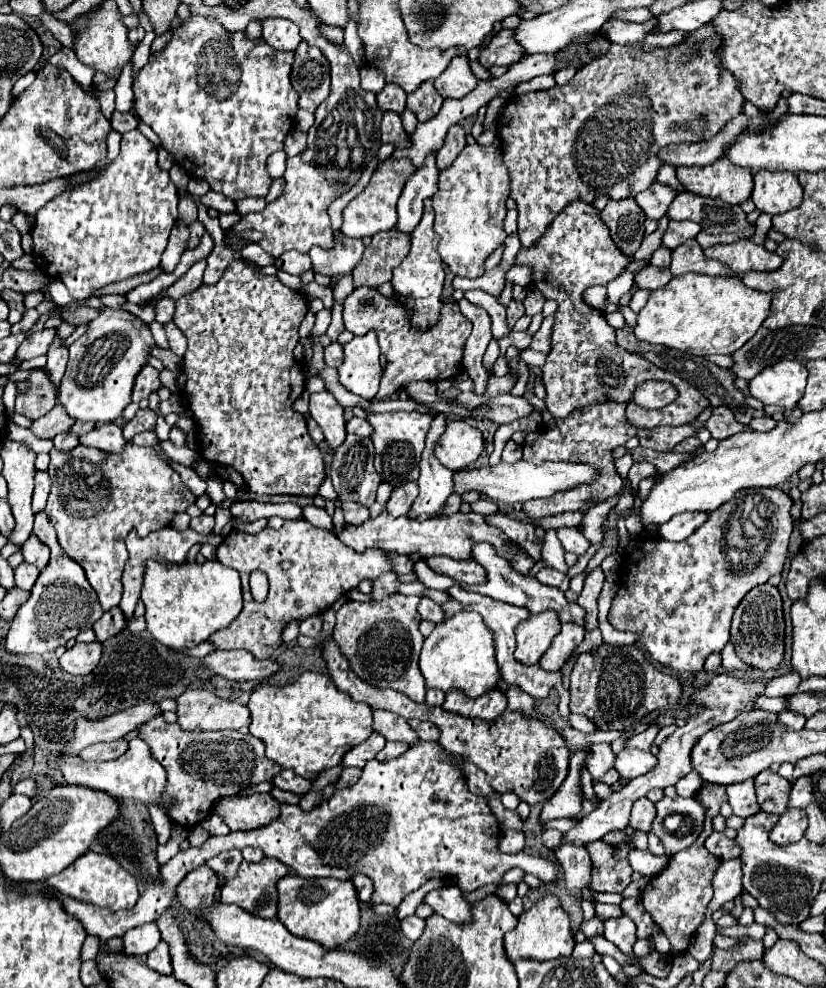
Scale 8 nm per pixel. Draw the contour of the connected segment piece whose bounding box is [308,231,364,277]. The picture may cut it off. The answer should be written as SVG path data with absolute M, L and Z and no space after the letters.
M336 233L336 245L334 249L322 251L322 249L312 249L308 255L314 263L314 271L322 275L336 275L336 273L352 273L352 269L360 263L364 253L364 243L360 239L350 239L342 237L342 233Z

